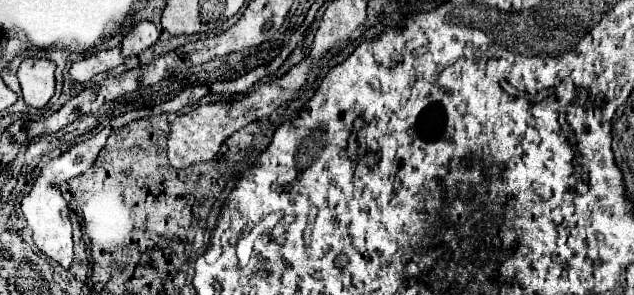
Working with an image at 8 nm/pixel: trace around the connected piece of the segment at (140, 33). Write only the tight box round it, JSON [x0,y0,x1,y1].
[122,21,158,59]

